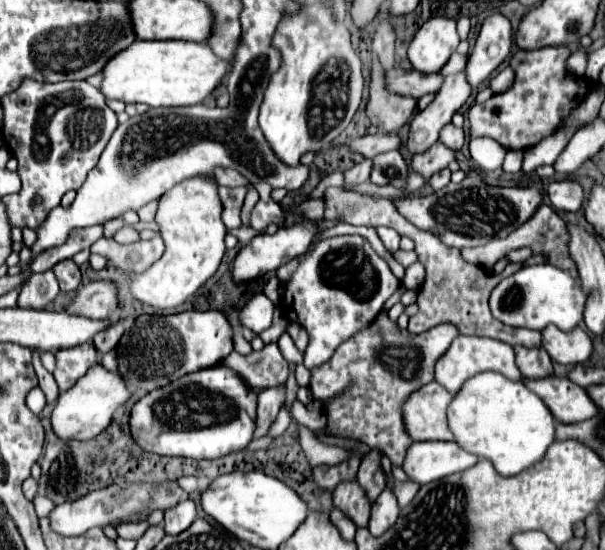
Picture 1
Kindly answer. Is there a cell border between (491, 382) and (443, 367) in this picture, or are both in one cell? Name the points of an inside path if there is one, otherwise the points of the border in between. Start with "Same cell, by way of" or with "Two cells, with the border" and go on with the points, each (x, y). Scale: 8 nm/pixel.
Two cells, with the border (455, 394), (462, 390), (464, 383), (468, 379), (478, 375), (478, 373), (484, 373), (484, 371), (492, 370), (502, 373), (509, 380), (519, 380)

